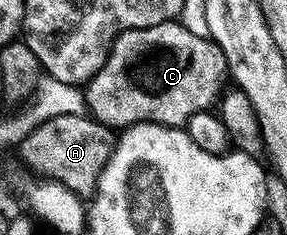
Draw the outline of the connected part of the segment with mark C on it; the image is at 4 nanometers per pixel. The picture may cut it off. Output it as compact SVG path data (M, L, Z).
M170 21L123 31L118 39L113 40L103 69L99 69L99 73L89 80L84 92L92 118L110 129L124 129L133 123L158 123L164 127L184 128L195 113L210 110L221 99L226 90L225 81L227 83L229 78L227 58L219 44L209 37L189 33L180 21Z

